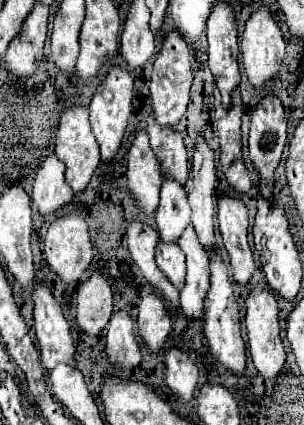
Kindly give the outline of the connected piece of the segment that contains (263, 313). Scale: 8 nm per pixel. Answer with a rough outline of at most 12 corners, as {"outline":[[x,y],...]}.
{"outline":[[254,288],[246,300],[250,358],[266,384],[286,364],[278,304]]}

